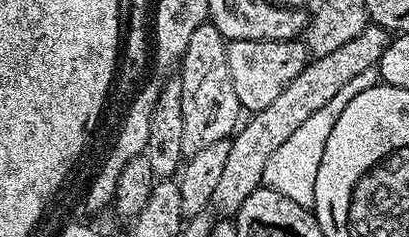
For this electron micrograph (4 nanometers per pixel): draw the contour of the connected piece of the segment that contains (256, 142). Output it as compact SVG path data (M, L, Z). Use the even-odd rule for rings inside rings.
M369 23L359 35L345 43L343 47L336 48L329 55L312 58L309 64L303 67L303 71L299 71L299 75L295 75L295 79L291 79L291 83L283 87L283 92L275 98L271 107L263 107L263 111L252 114L248 118L250 121L246 120L236 130L230 143L223 175L216 184L212 198L212 204L217 205L221 215L237 214L247 195L262 188L261 176L267 167L267 159L271 159L271 155L275 155L275 151L279 151L279 147L287 143L287 139L291 139L292 133L305 120L311 119L311 115L315 115L315 111L319 111L323 103L329 102L354 75L359 75L359 71L374 68L380 62L390 40L390 30Z

